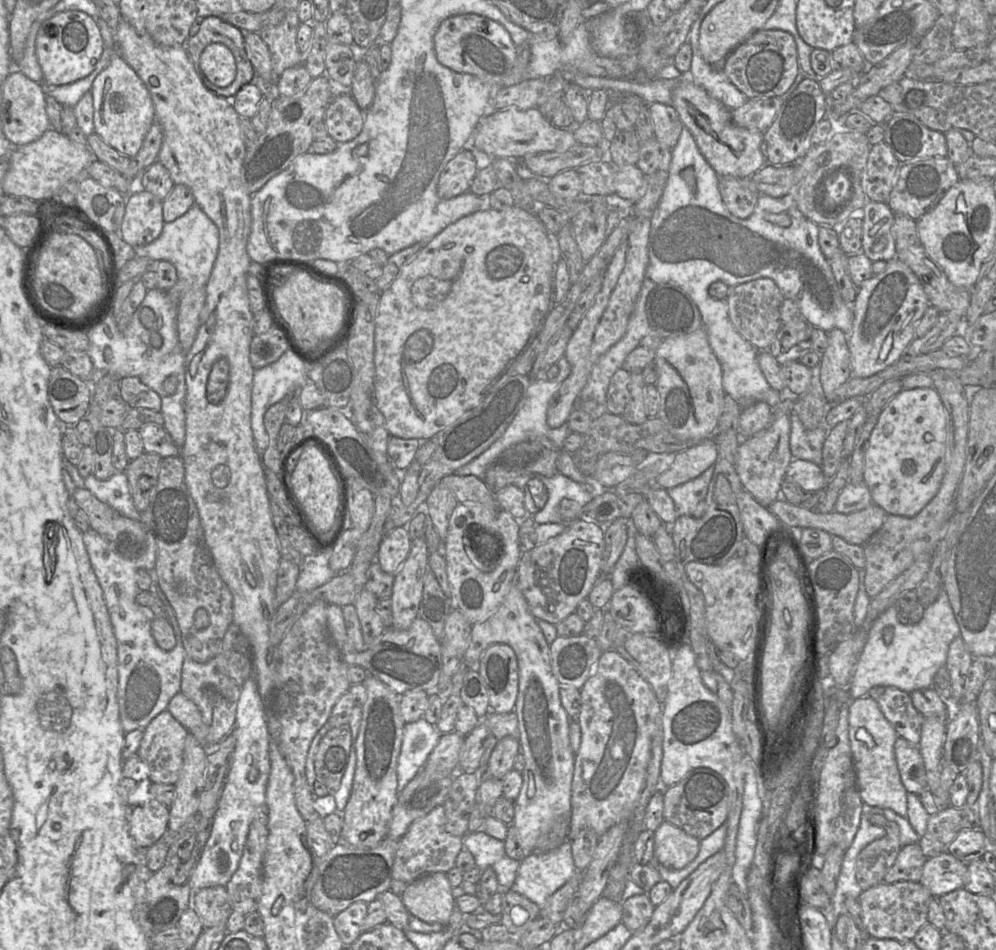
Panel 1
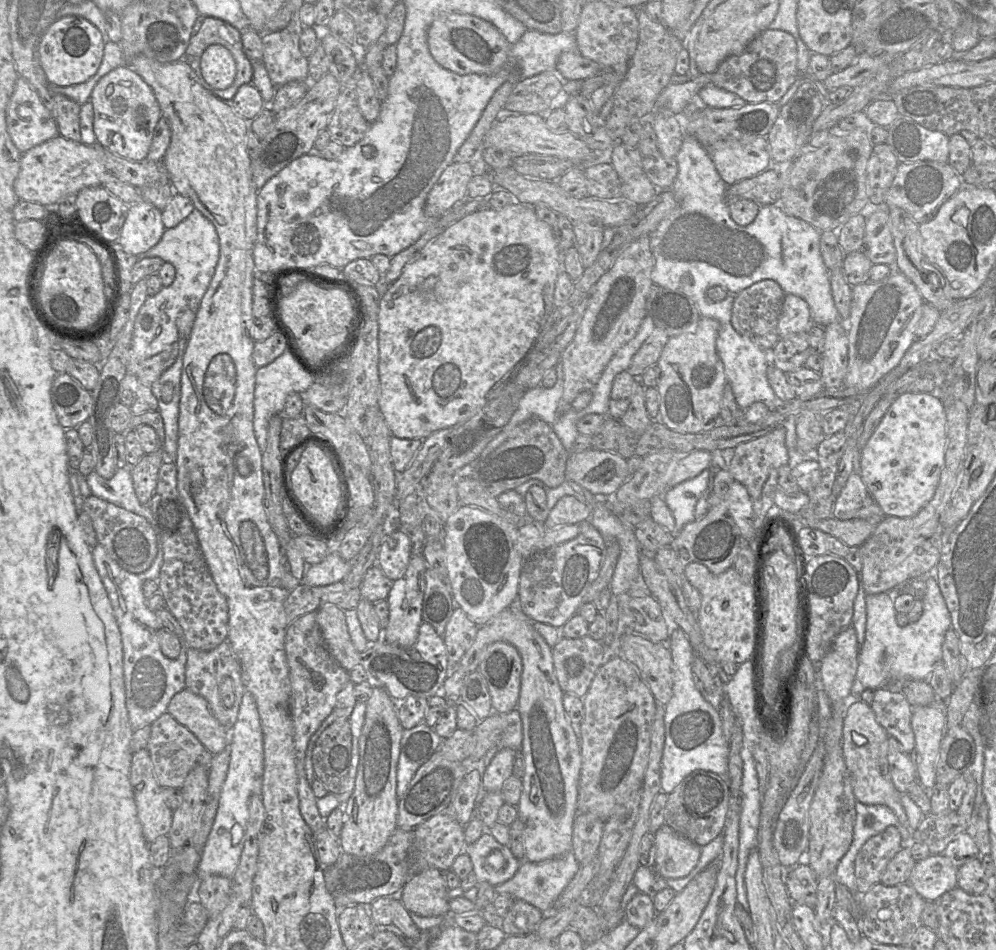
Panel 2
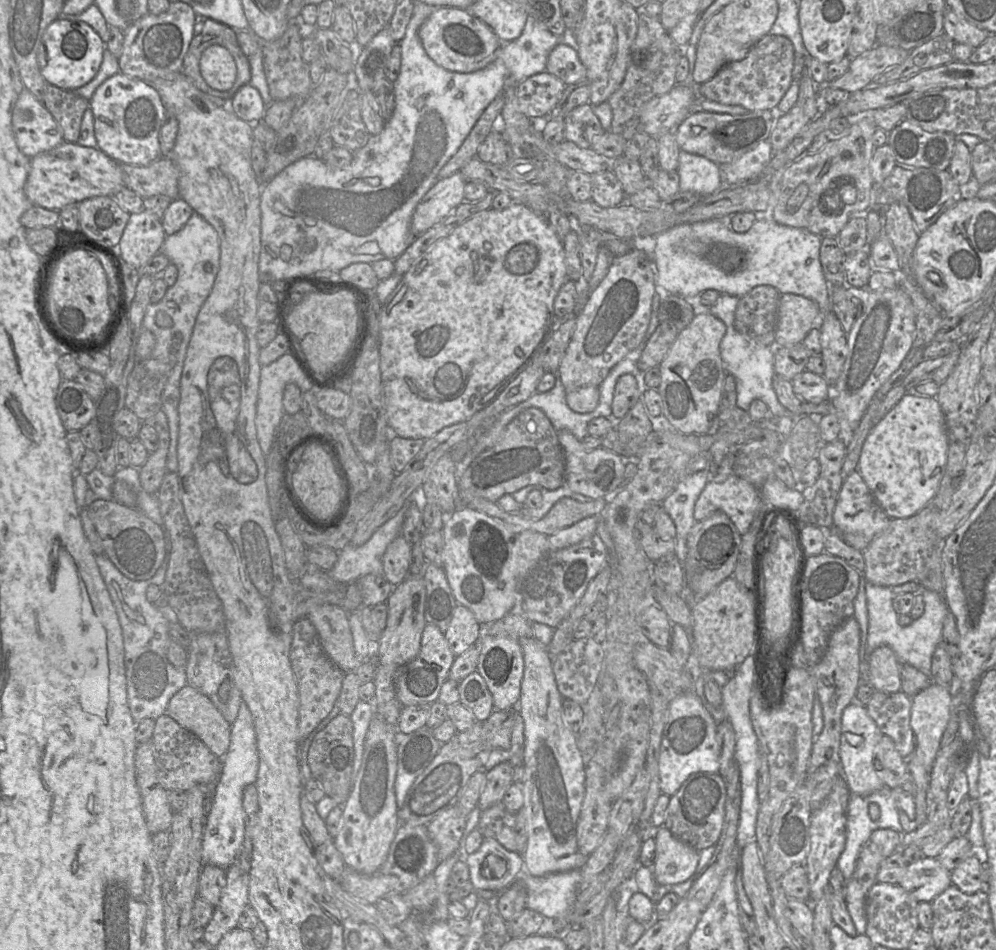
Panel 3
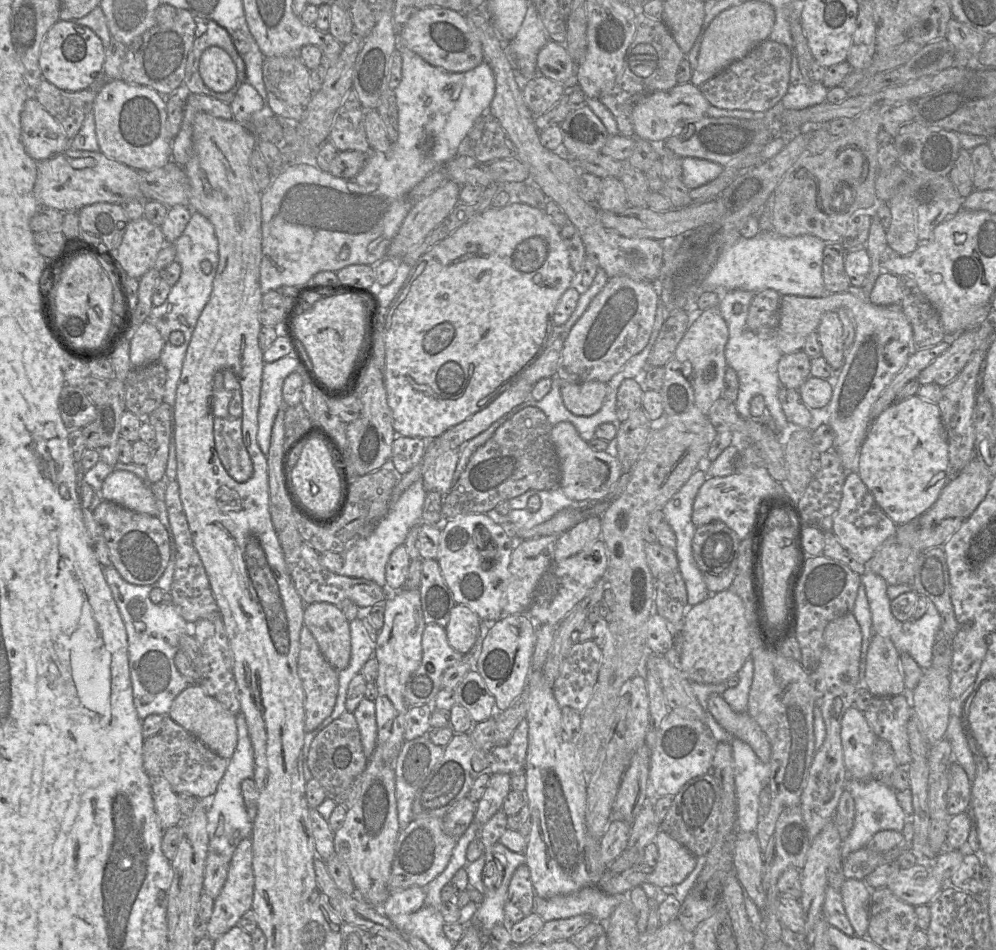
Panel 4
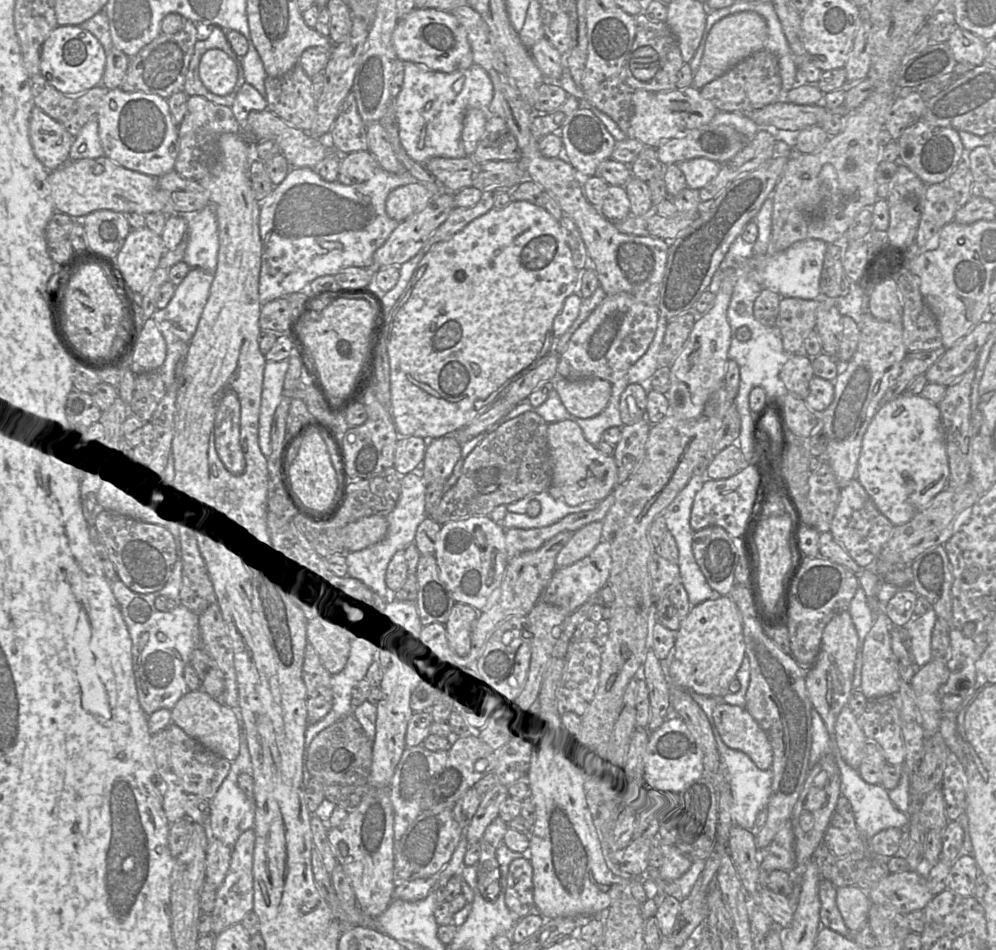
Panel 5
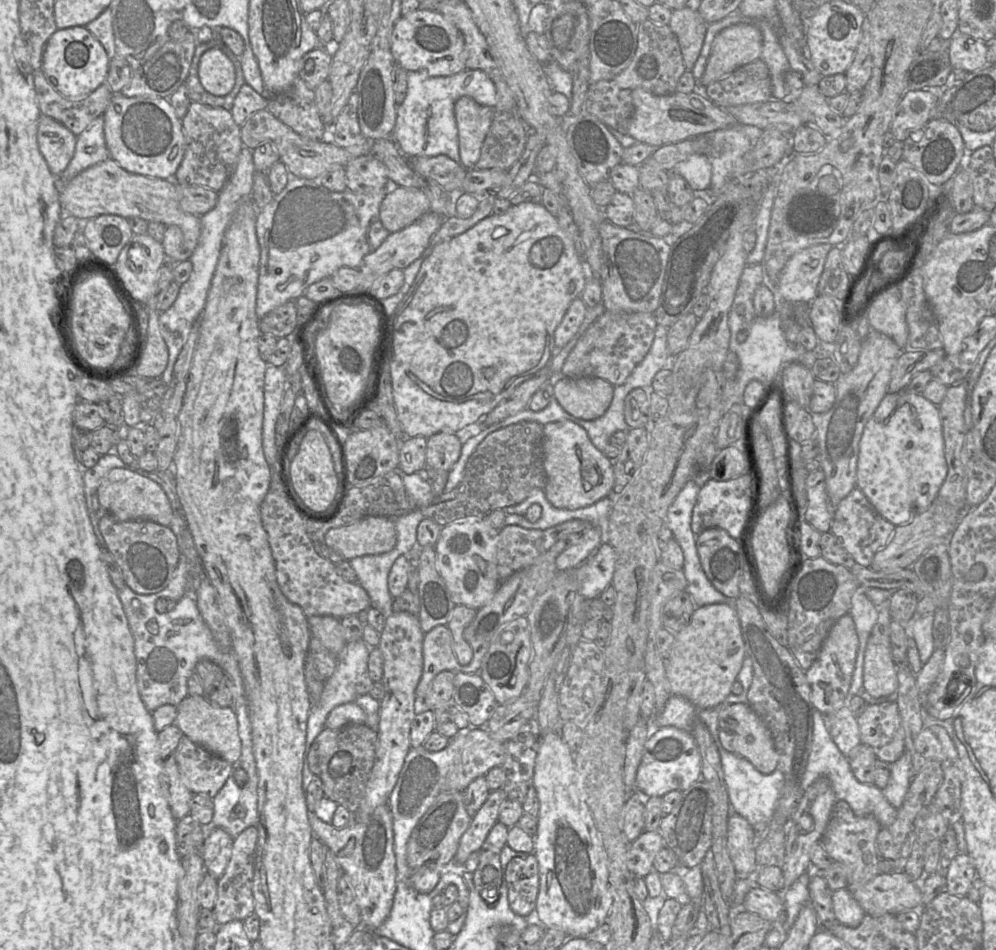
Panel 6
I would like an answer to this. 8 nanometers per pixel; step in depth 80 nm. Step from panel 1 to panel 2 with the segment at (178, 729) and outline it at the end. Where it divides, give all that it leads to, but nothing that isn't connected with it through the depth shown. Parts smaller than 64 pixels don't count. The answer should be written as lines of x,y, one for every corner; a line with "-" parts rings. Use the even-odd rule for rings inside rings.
168,712
163,713
151,724
150,738
146,748
161,787
181,788
190,771
198,765
209,767
213,756
188,728
176,721

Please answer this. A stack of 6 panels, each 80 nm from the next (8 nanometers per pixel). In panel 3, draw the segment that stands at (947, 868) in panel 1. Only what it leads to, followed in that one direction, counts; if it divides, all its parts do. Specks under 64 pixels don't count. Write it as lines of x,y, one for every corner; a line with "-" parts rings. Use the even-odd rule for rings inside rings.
924,857
908,864
899,885
918,902
932,902
952,885
951,872
938,858

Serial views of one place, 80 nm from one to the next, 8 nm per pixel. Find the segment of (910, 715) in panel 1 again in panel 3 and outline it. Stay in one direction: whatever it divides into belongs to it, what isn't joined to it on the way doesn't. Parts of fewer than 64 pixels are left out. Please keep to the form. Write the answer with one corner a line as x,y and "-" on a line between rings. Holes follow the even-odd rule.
875,691
866,705
869,716
882,734
894,741
904,759
909,759
915,752
915,736
910,726
911,707
911,697
902,691

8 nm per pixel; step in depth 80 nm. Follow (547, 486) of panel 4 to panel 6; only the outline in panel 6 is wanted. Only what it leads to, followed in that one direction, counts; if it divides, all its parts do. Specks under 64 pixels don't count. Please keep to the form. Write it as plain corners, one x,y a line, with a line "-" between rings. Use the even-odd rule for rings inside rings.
521,421
489,434
470,455
458,486
420,511
424,518
444,527
466,517
484,517
493,510
518,505
545,485
543,425

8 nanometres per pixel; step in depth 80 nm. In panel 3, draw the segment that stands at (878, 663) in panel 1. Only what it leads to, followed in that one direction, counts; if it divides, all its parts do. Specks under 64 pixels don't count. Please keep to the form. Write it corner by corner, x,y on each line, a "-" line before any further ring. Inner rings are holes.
866,581
865,594
868,611
868,632
865,650
865,659
860,661
861,683
868,682
870,654
880,646
889,646
895,653
900,664
910,664
922,673
929,675
932,666
932,656
942,640
942,629
944,619
950,610
942,595
931,591
921,590
923,596
924,612
911,624
902,627
898,623
898,614
892,606
892,600
895,597
890,588
879,586

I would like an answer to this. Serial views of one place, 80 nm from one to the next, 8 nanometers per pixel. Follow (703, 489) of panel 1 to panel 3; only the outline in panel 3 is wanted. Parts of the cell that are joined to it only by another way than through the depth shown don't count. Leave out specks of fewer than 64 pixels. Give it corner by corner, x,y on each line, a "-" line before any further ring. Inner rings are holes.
709,469
687,474
675,490
661,502
661,507
668,513
676,527
675,550
683,564
687,557
687,537
696,520
695,503
710,480

